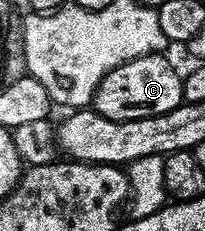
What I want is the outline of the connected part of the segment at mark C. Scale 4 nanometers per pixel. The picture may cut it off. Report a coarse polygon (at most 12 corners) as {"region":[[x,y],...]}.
{"region":[[166,54],[117,65],[93,110],[137,121],[177,109],[183,75]]}

